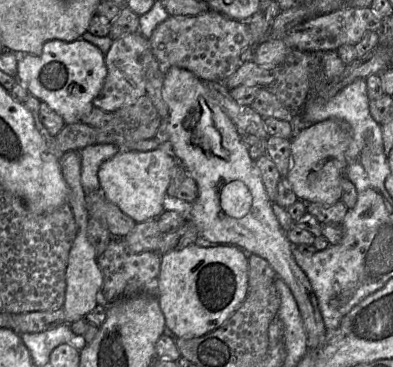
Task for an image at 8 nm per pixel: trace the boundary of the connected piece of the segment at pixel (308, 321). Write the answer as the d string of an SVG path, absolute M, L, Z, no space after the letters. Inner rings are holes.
M176 66L165 69L163 98L168 106L170 152L177 161L181 161L198 185L198 197L187 208L187 219L196 226L198 237L214 245L235 245L247 254L263 257L294 295L307 334L308 350L321 348L326 342L327 331L316 294L294 259L292 243L273 213L260 171L242 142L237 127L211 96L204 82L187 69ZM234 180L242 181L252 196L252 205L241 218L228 216L220 204L221 187Z

